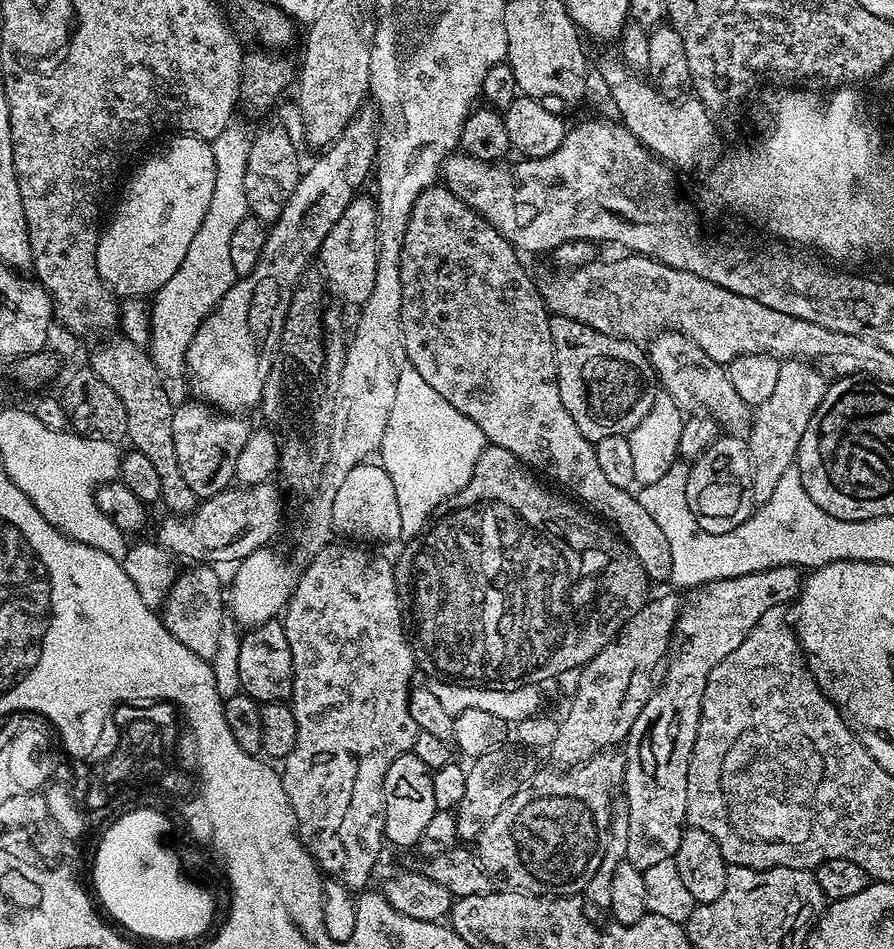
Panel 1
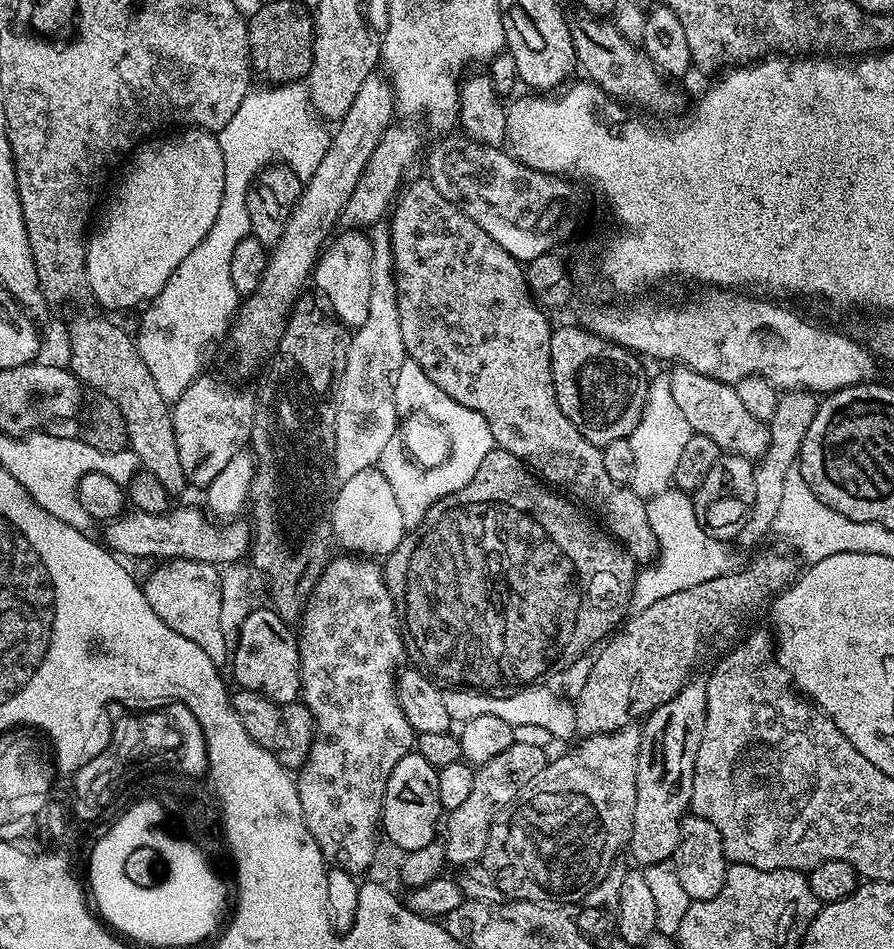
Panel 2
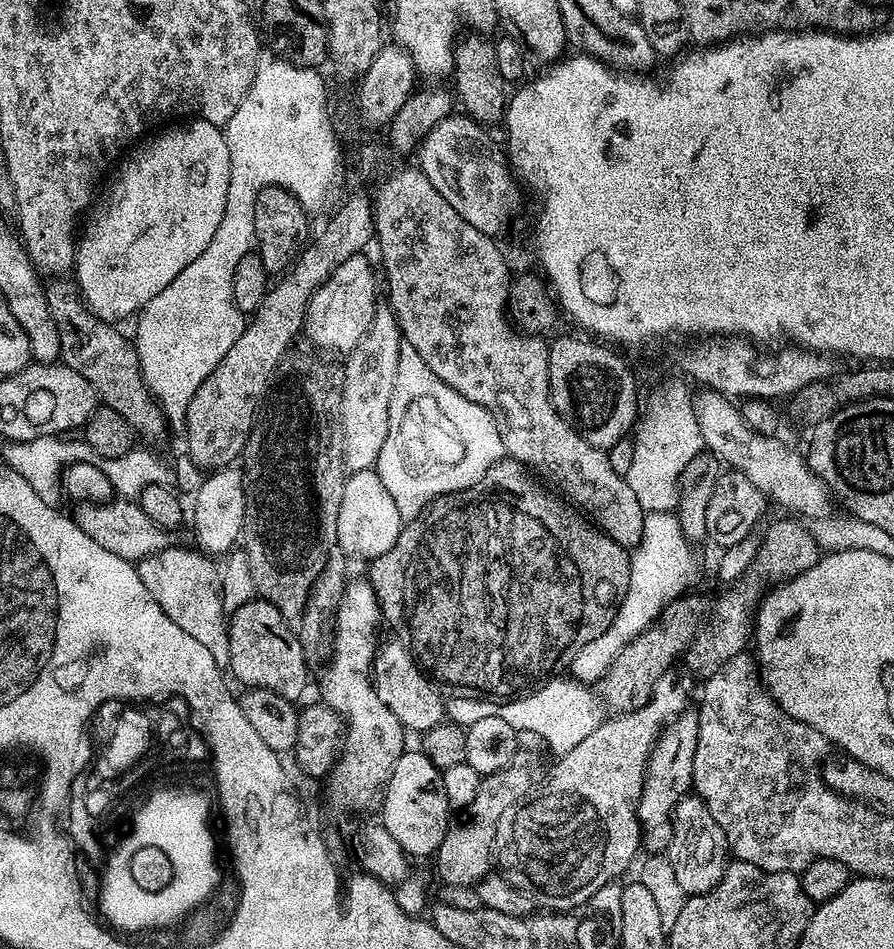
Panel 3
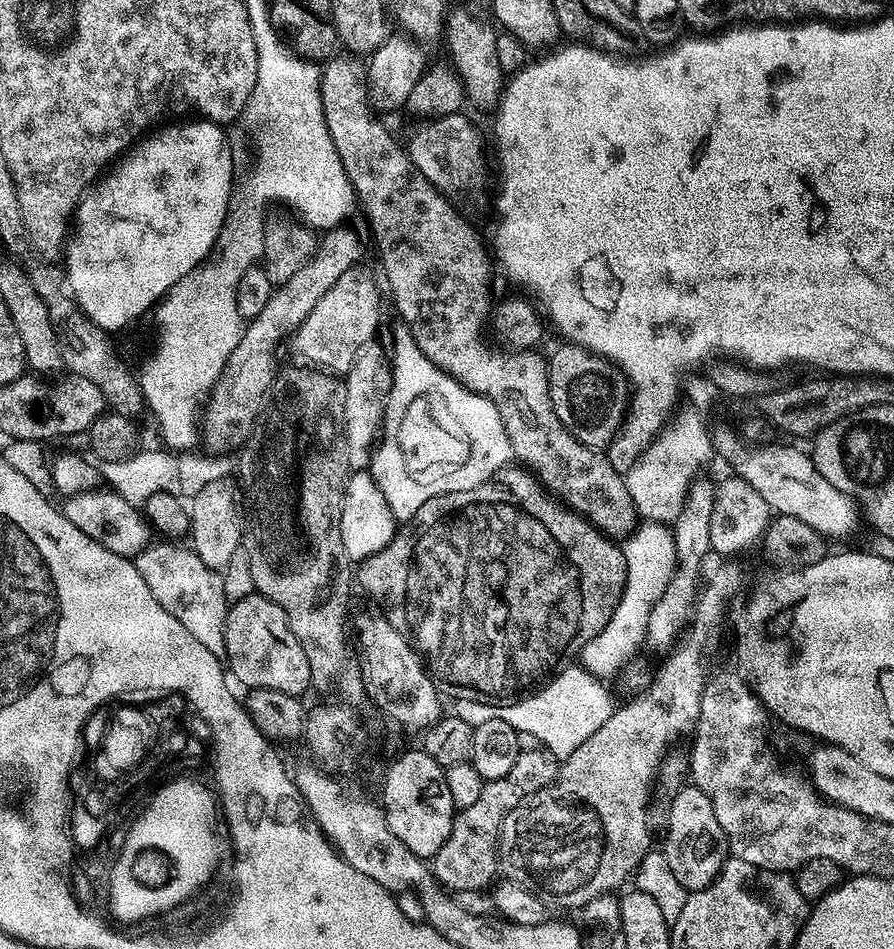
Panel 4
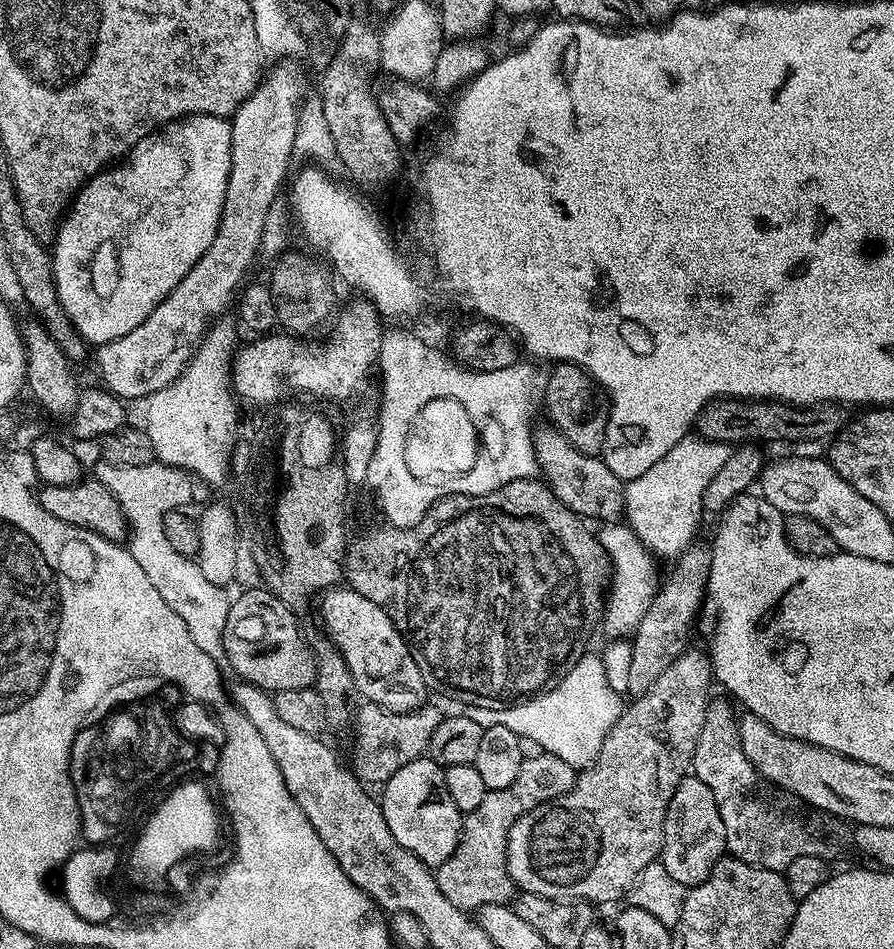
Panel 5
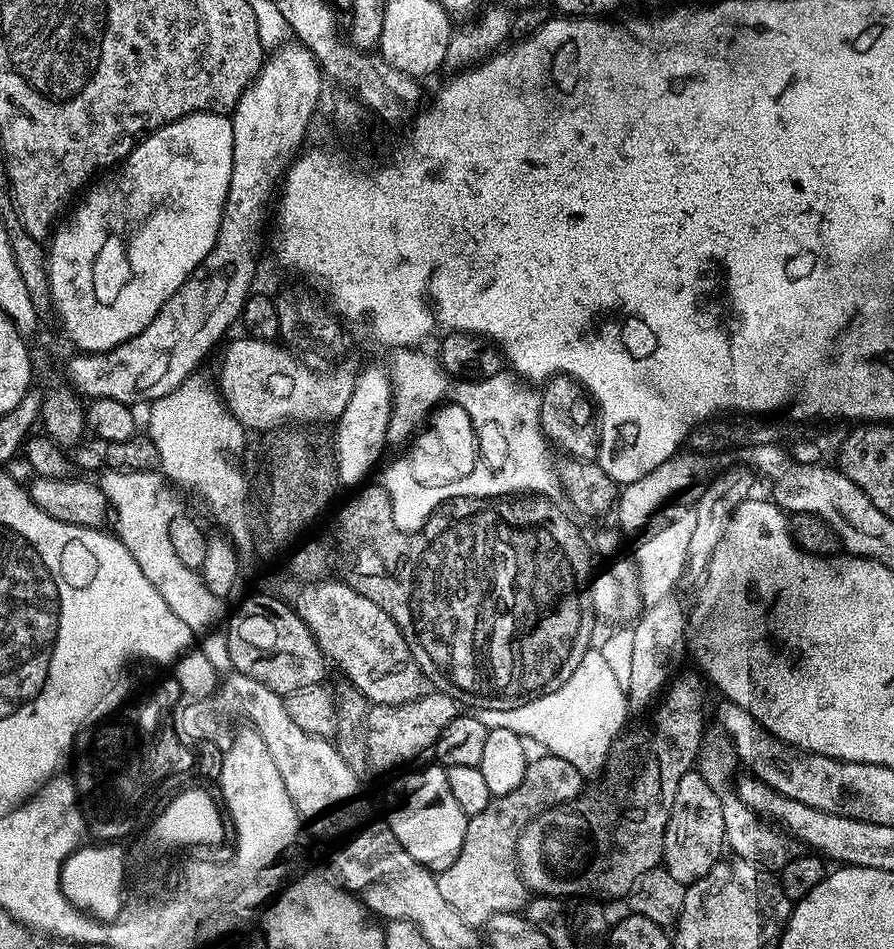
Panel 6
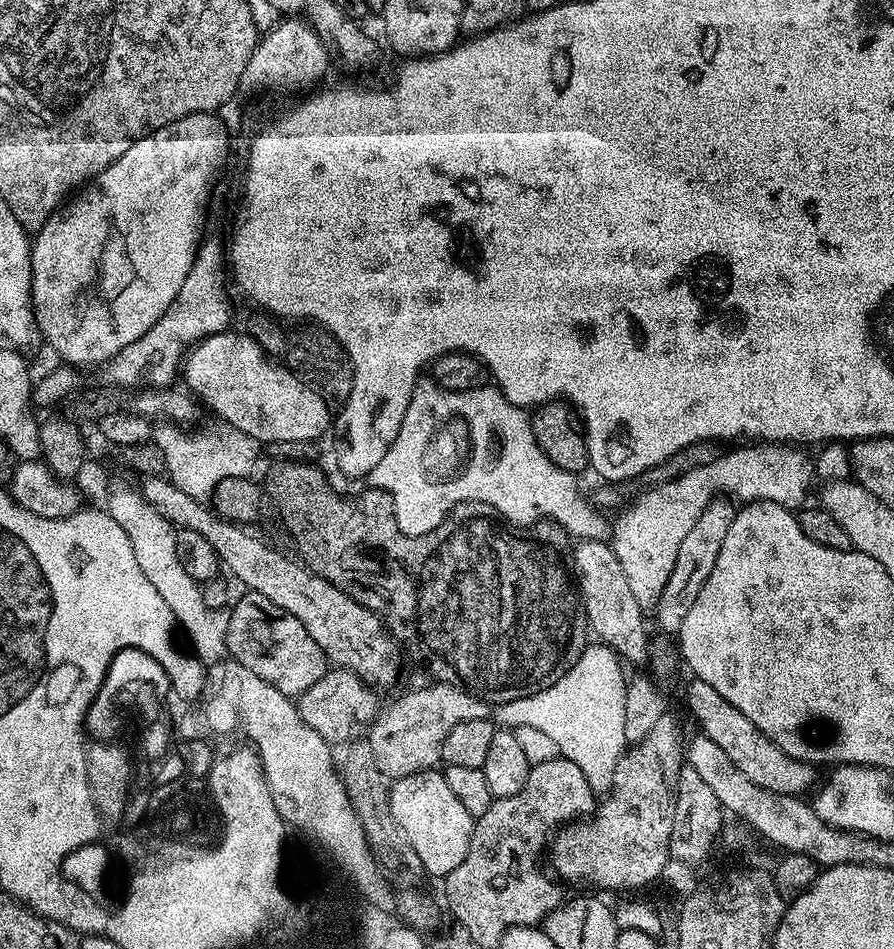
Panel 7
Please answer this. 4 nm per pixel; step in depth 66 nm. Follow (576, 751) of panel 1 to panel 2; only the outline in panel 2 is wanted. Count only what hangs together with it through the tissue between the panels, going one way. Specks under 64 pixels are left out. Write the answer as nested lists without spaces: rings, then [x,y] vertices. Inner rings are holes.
[[[783,547],[763,548],[759,549],[761,552],[741,572],[733,570],[724,576],[710,578],[710,582],[690,586],[690,590],[666,594],[666,598],[658,598],[654,606],[646,606],[646,610],[636,612],[625,619],[619,631],[595,653],[590,678],[586,678],[586,686],[582,686],[579,696],[575,697],[576,732],[581,737],[597,736],[599,732],[619,732],[620,729],[629,727],[633,721],[643,721],[648,713],[669,700],[673,693],[679,690],[680,685],[685,683],[687,676],[684,675],[691,670],[700,647],[710,636],[715,632],[732,631],[743,622],[743,616],[747,612],[752,612],[760,607],[762,602],[767,603],[771,598],[779,596],[797,579],[798,560],[791,551]]]

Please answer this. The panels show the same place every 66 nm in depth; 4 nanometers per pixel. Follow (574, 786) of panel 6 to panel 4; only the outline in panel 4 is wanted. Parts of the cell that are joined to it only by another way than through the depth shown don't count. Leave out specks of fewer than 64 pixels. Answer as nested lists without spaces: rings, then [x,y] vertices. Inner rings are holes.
[[[550,751],[521,752],[518,762],[514,762],[514,767],[510,774],[506,774],[506,778],[487,781],[478,799],[457,811],[452,819],[450,838],[442,844],[442,850],[438,850],[438,854],[431,856],[430,867],[436,881],[452,894],[487,889],[498,876],[500,831],[506,814],[555,782],[560,774],[560,766],[561,761]]]

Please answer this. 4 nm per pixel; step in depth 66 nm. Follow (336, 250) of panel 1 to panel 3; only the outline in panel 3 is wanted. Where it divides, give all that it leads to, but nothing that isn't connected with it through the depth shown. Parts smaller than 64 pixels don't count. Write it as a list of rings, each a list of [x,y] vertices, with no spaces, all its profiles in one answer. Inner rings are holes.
[[[362,254],[351,256],[346,262],[338,266],[332,272],[330,279],[313,294],[305,316],[305,337],[308,336],[318,347],[342,354],[342,356],[349,355],[356,348],[357,342],[368,332],[378,307],[378,301],[376,301],[376,278],[365,258],[366,256]]]

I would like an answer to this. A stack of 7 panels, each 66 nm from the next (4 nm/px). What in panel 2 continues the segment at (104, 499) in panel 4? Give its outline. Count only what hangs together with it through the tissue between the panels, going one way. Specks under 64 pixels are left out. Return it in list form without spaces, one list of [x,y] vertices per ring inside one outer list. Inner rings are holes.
[[[175,508],[162,514],[125,510],[103,525],[103,543],[121,557],[138,556],[146,560],[153,556],[156,562],[190,559],[227,566],[243,561],[249,555],[252,547],[252,526],[247,519],[236,518],[225,523],[228,524],[225,528],[219,528],[218,525],[211,524],[216,522],[209,519],[203,511],[200,513],[196,508]]]

